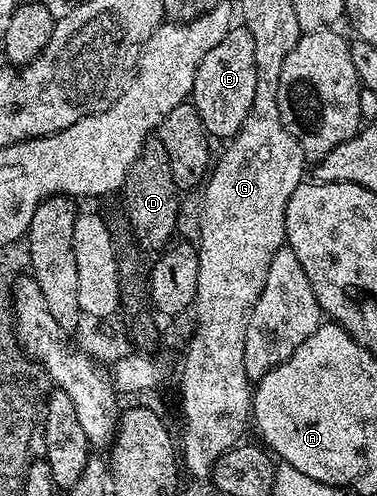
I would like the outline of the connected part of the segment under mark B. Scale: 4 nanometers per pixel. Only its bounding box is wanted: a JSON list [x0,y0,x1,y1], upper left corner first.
[192,27,256,139]

